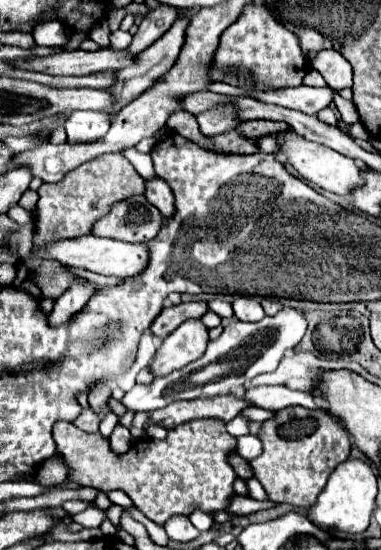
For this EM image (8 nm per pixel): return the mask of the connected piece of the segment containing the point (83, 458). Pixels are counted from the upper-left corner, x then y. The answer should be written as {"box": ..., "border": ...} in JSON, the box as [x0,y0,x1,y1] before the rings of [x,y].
{"box":[53,419,237,525],"border":[[[199,419],[177,425],[163,441],[139,439],[123,455],[113,453],[109,441],[103,439],[101,433],[85,433],[67,421],[55,423],[53,439],[57,443],[57,449],[65,457],[65,465],[69,465],[67,483],[77,483],[81,487],[95,487],[103,491],[121,489],[131,497],[135,507],[139,507],[151,521],[159,525],[163,525],[171,515],[191,515],[191,511],[195,509],[201,509],[209,515],[215,511],[223,511],[229,503],[229,497],[233,495],[233,481],[237,475],[227,463],[227,453],[235,451],[235,437],[231,437],[225,431],[225,423],[217,419]]]}

